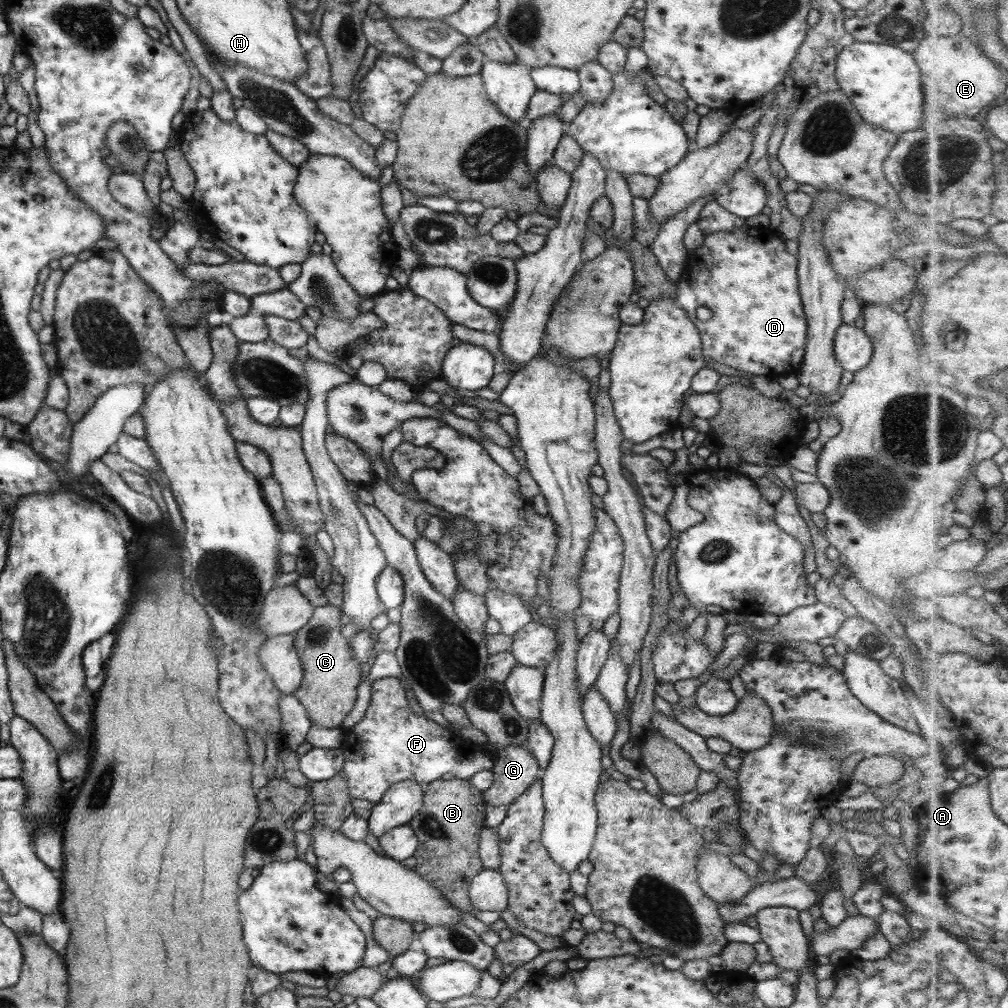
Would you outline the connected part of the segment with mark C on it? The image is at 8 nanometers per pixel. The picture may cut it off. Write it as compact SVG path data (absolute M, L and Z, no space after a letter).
M329 603L313 607L311 618L292 635L293 649L301 662L303 680L292 695L305 709L309 721L317 727L340 727L358 695L360 666L353 658L349 642L339 633L341 611Z

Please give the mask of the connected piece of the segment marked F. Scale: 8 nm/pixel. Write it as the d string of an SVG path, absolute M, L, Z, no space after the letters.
M398 679L375 680L371 683L369 695L370 701L363 719L348 730L353 734L352 748L342 752L344 762L341 772L351 797L375 804L395 782L411 780L426 786L447 772L455 779L465 780L475 772L491 770L495 754L485 753L484 745L475 746L459 734L412 713L407 707L405 689Z

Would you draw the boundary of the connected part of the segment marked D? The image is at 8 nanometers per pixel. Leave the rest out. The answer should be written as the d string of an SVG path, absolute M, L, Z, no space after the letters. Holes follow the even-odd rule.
M745 223L740 227L734 228L731 231L718 231L703 235L701 246L695 250L689 250L686 256L686 266L680 274L675 286L675 302L685 311L687 318L696 326L698 330L699 339L701 339L701 354L703 355L703 364L712 360L719 362L719 364L726 364L731 368L741 370L760 377L777 378L780 375L798 375L799 366L801 366L803 350L805 350L806 343L806 320L803 312L803 307L800 300L797 282L797 259L793 254L789 254L785 250L784 240L774 231L768 228L761 229L757 227L750 227ZM703 306L711 310L711 317L708 320L701 321L695 317L695 309Z

